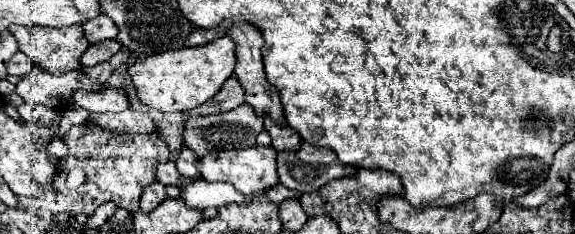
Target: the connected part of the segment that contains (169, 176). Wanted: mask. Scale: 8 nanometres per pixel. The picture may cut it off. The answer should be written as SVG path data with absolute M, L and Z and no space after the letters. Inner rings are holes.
M168 161L168 163L160 165L160 169L156 169L156 173L158 173L158 181L160 181L160 183L164 183L164 185L184 187L184 185L188 185L188 183L196 181L196 179L180 179L180 173L178 173L178 169L176 169L174 161Z

